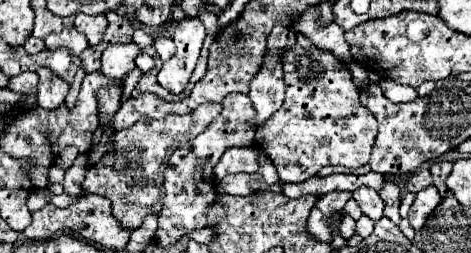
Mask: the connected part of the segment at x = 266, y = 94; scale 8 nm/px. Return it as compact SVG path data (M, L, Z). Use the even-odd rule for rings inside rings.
M278 60L264 62L262 70L250 82L248 96L258 112L258 116L252 120L254 126L260 126L282 106L284 80L282 80L282 64Z

